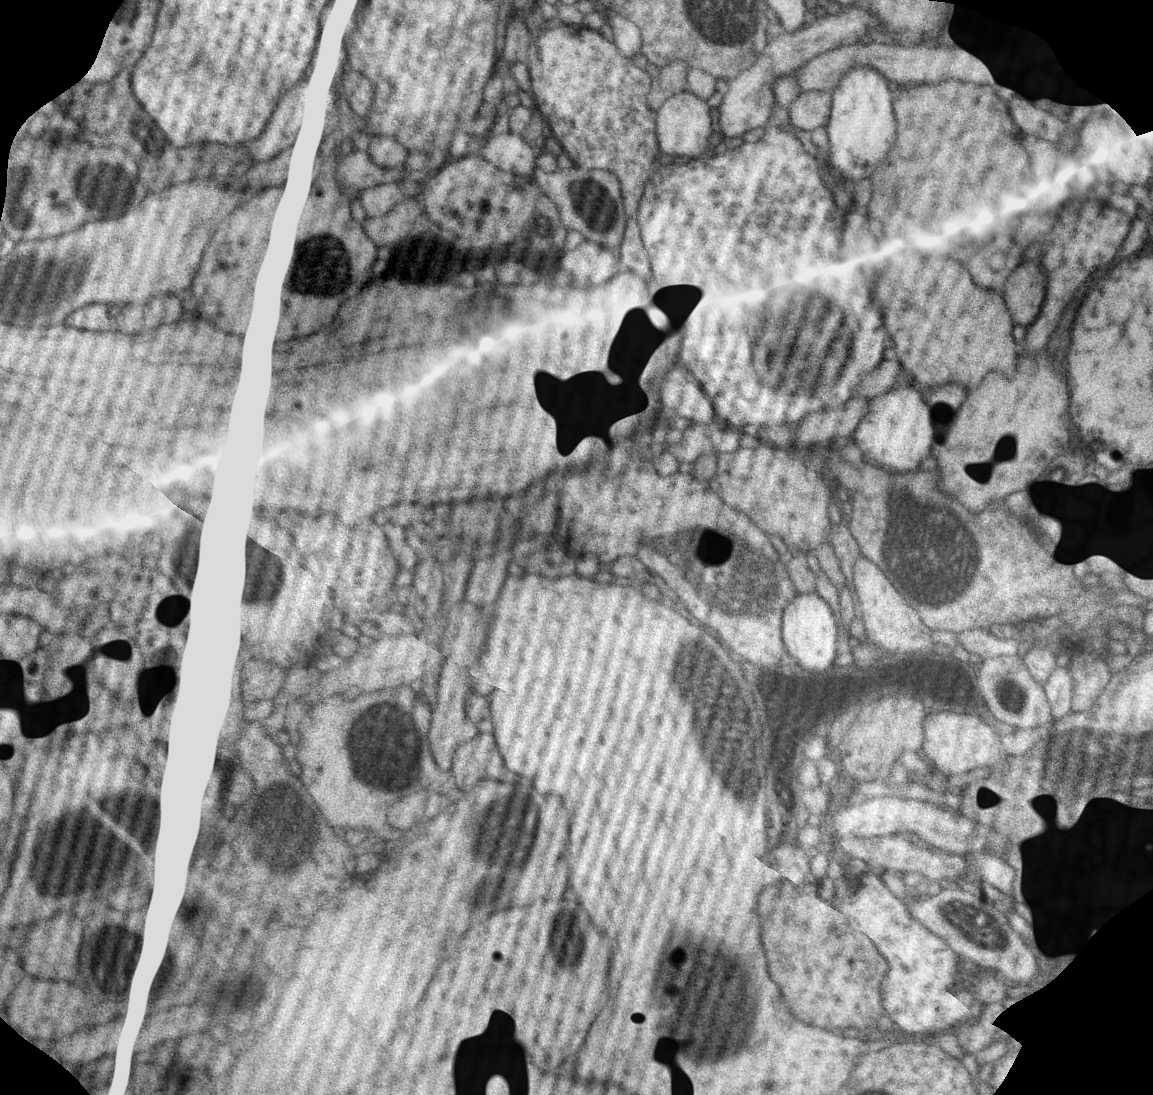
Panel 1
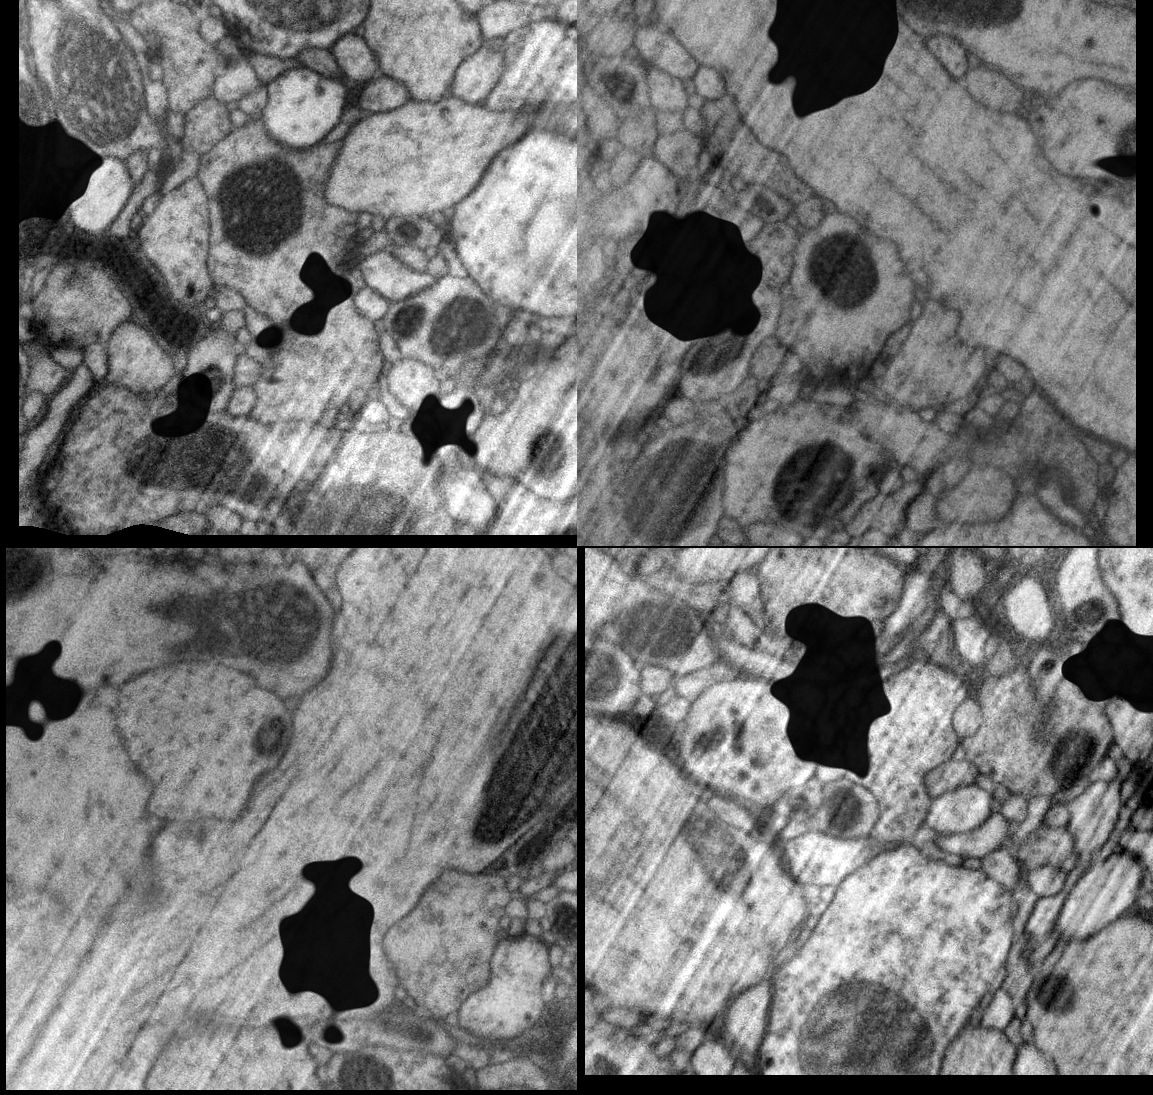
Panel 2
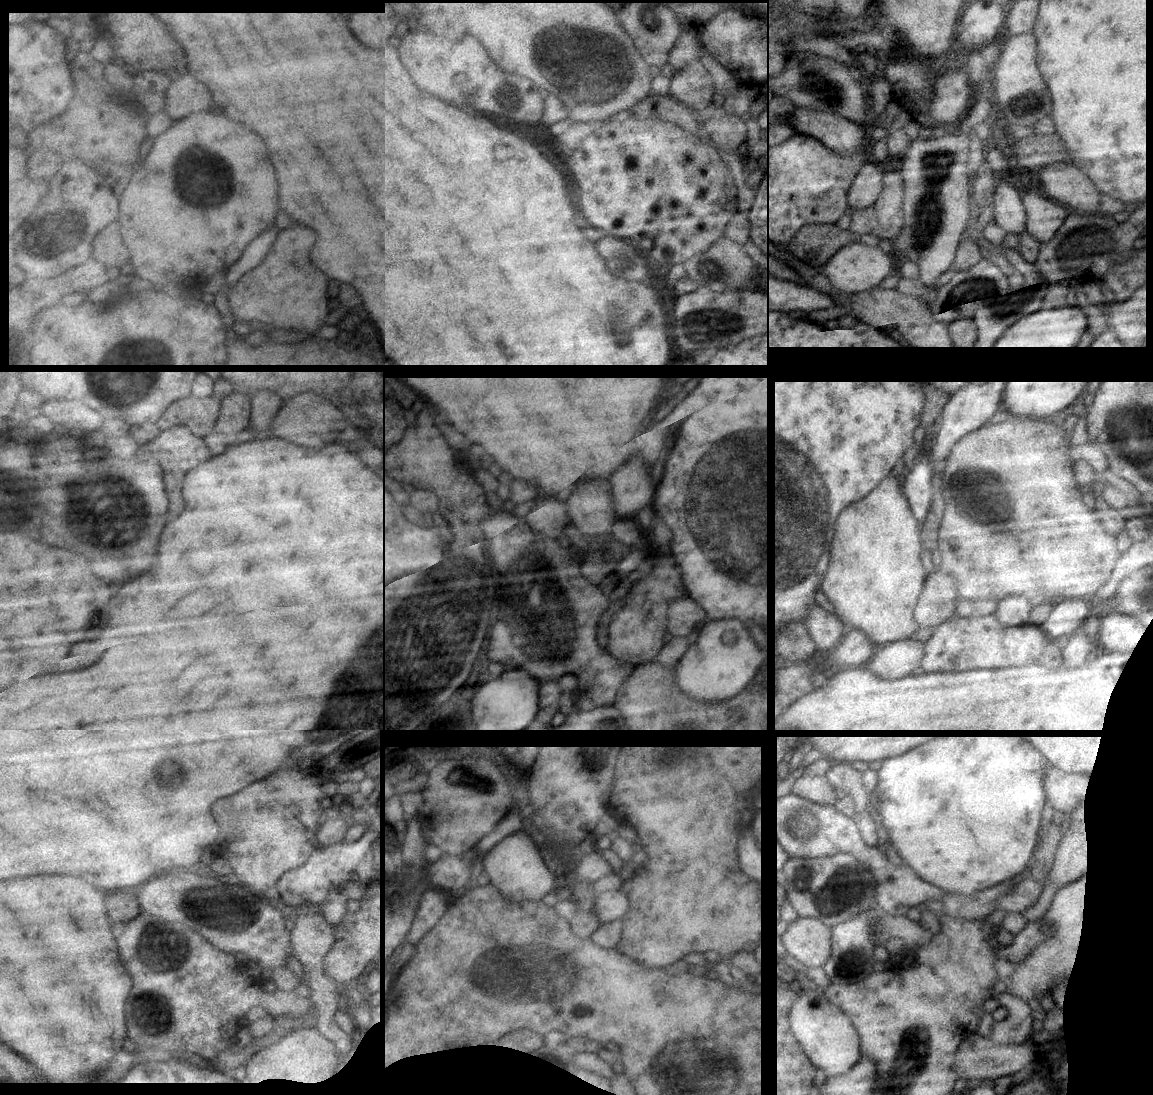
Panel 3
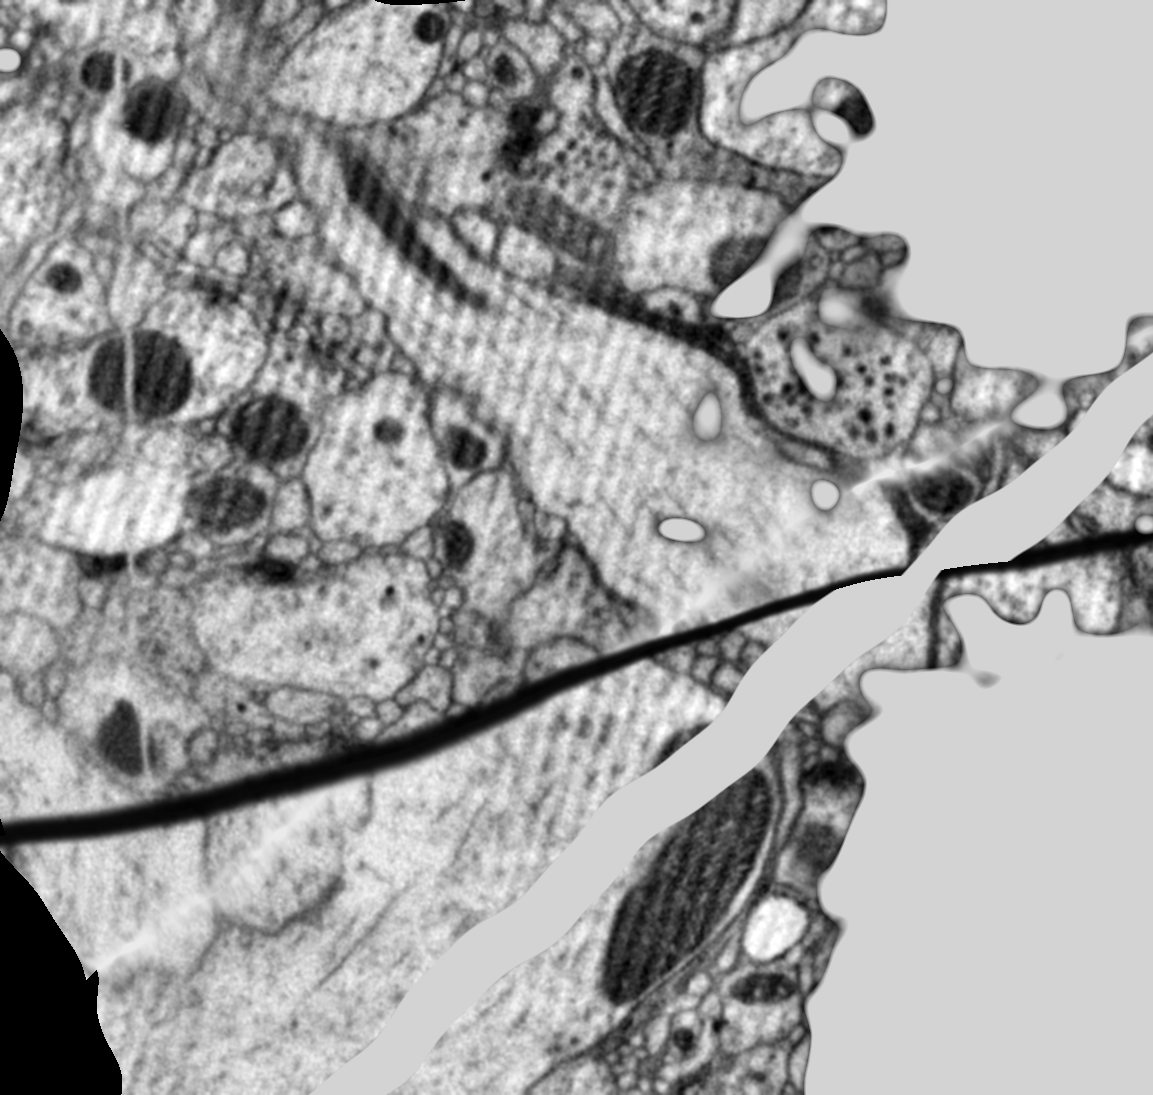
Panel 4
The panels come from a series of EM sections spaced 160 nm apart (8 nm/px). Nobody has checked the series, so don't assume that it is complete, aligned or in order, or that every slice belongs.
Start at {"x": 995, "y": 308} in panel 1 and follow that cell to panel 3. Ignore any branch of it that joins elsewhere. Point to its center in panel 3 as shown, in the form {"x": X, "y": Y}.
{"x": 875, "y": 580}

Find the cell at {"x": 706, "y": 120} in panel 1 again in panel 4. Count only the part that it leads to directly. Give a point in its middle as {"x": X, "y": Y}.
{"x": 1133, "y": 468}

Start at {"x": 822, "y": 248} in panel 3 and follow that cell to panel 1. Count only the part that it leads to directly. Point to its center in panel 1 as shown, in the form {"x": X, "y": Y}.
{"x": 671, "y": 81}

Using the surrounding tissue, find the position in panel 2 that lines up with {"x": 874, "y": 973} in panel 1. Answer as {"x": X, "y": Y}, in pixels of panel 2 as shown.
{"x": 472, "y": 980}

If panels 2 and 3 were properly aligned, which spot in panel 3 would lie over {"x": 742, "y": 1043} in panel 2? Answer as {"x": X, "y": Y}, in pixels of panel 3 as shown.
{"x": 635, "y": 477}

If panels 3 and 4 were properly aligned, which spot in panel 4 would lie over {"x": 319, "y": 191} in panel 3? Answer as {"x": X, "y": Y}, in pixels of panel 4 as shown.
{"x": 503, "y": 424}

